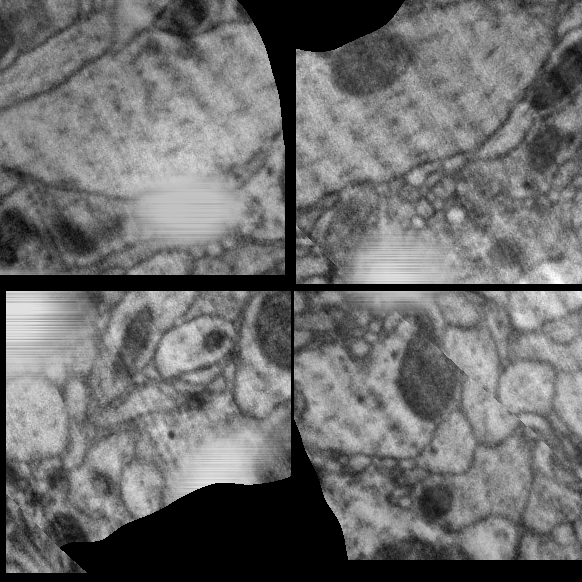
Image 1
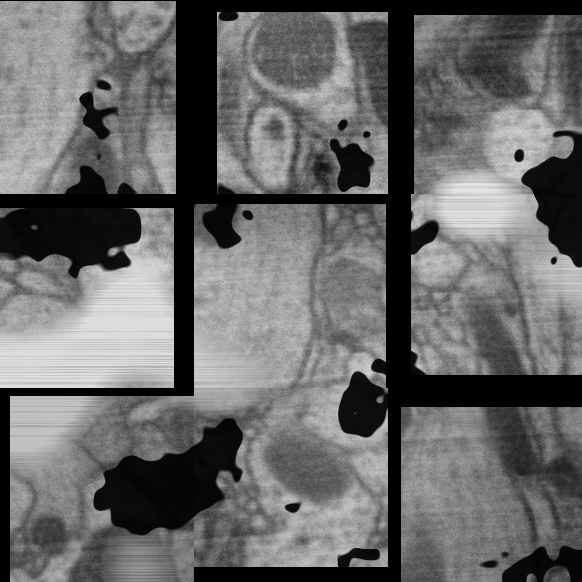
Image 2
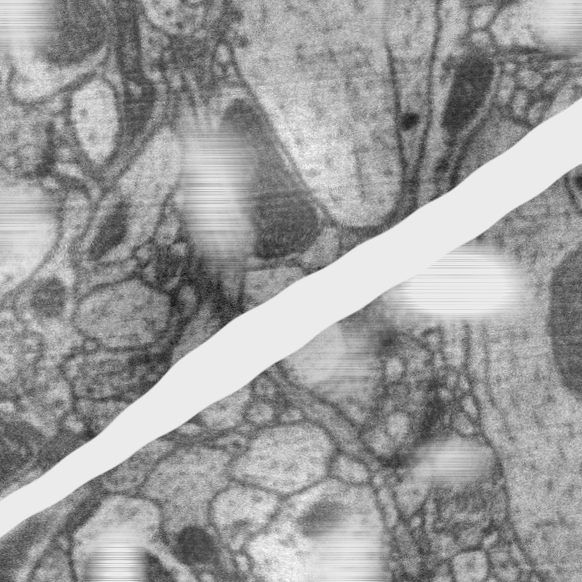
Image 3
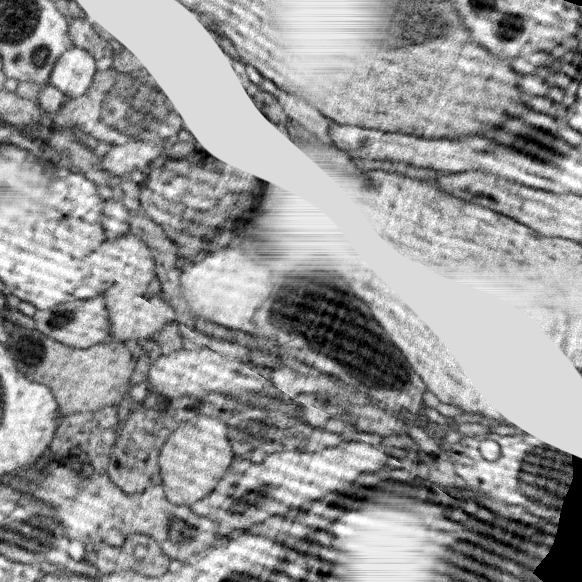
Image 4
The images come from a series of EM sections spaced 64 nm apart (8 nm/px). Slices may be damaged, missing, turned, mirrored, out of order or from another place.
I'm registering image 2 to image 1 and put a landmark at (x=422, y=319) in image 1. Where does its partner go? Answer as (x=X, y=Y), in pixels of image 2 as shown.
(x=286, y=437)

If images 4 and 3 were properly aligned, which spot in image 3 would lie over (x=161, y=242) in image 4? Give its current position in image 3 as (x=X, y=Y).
(x=343, y=422)

